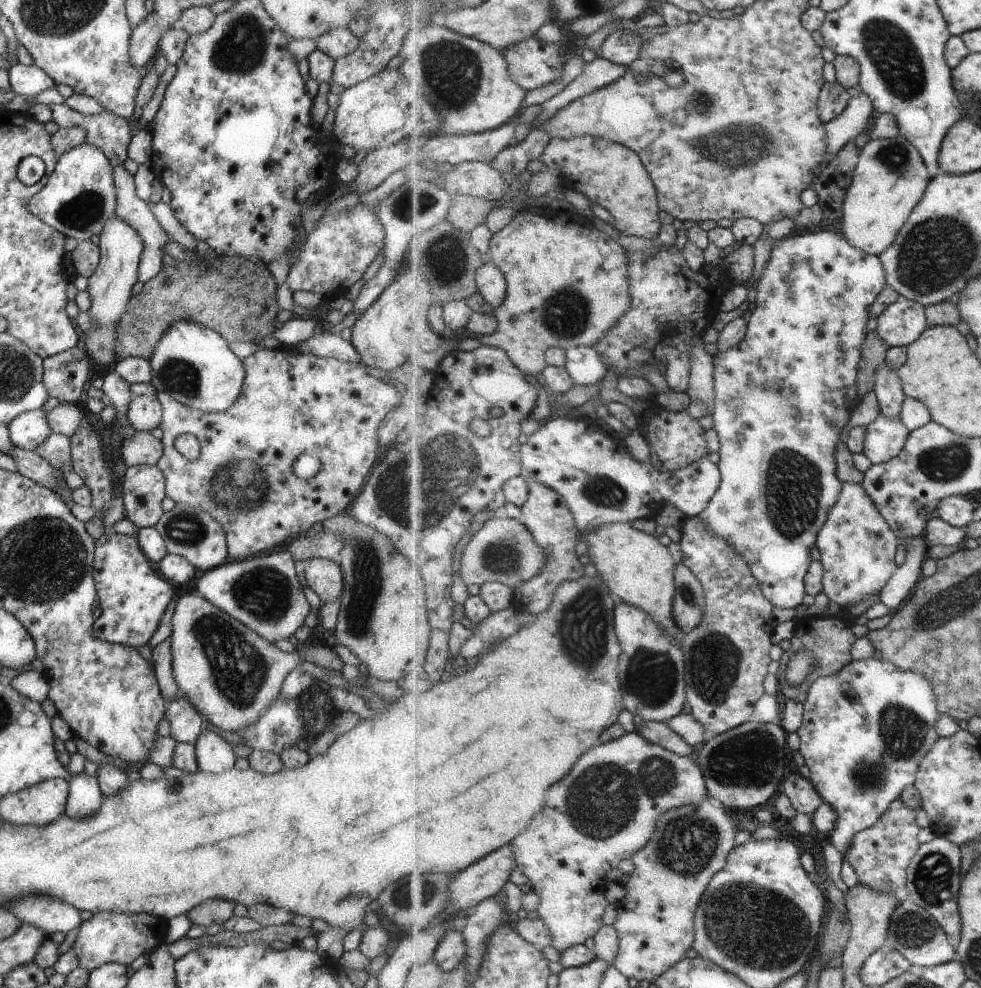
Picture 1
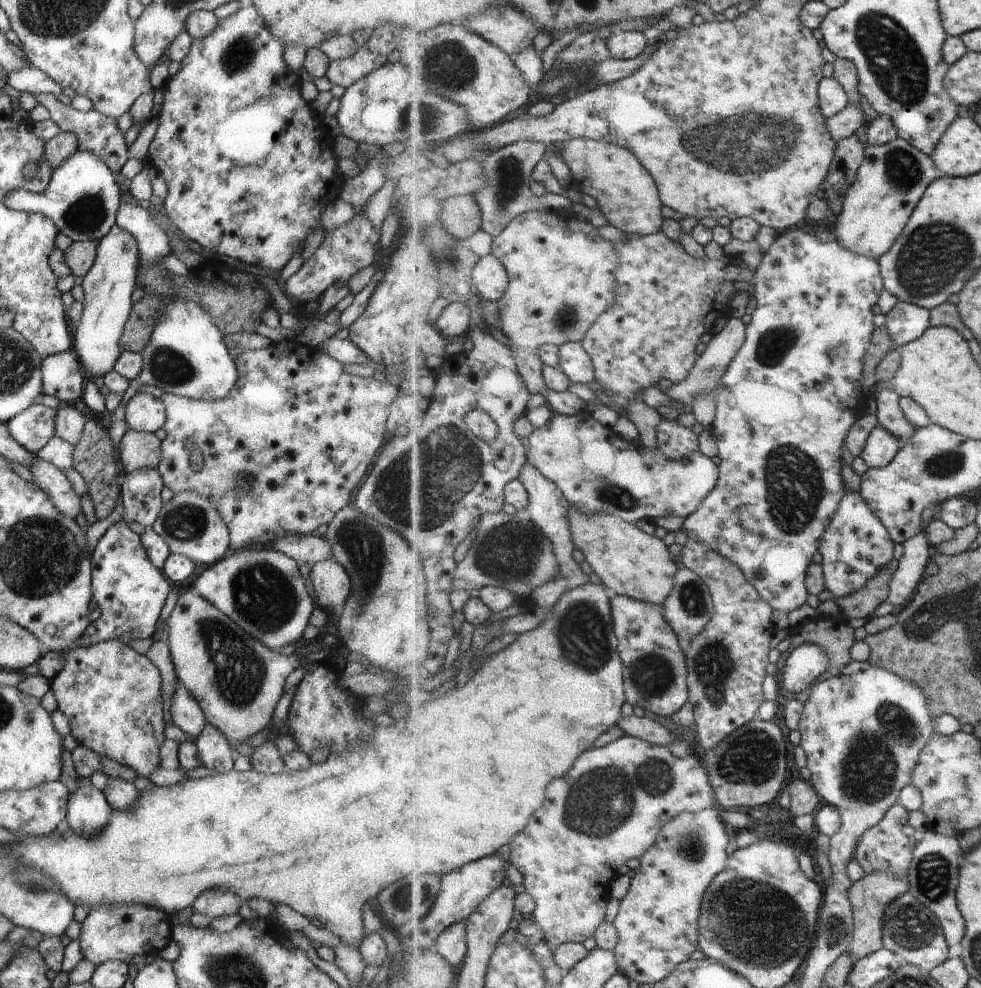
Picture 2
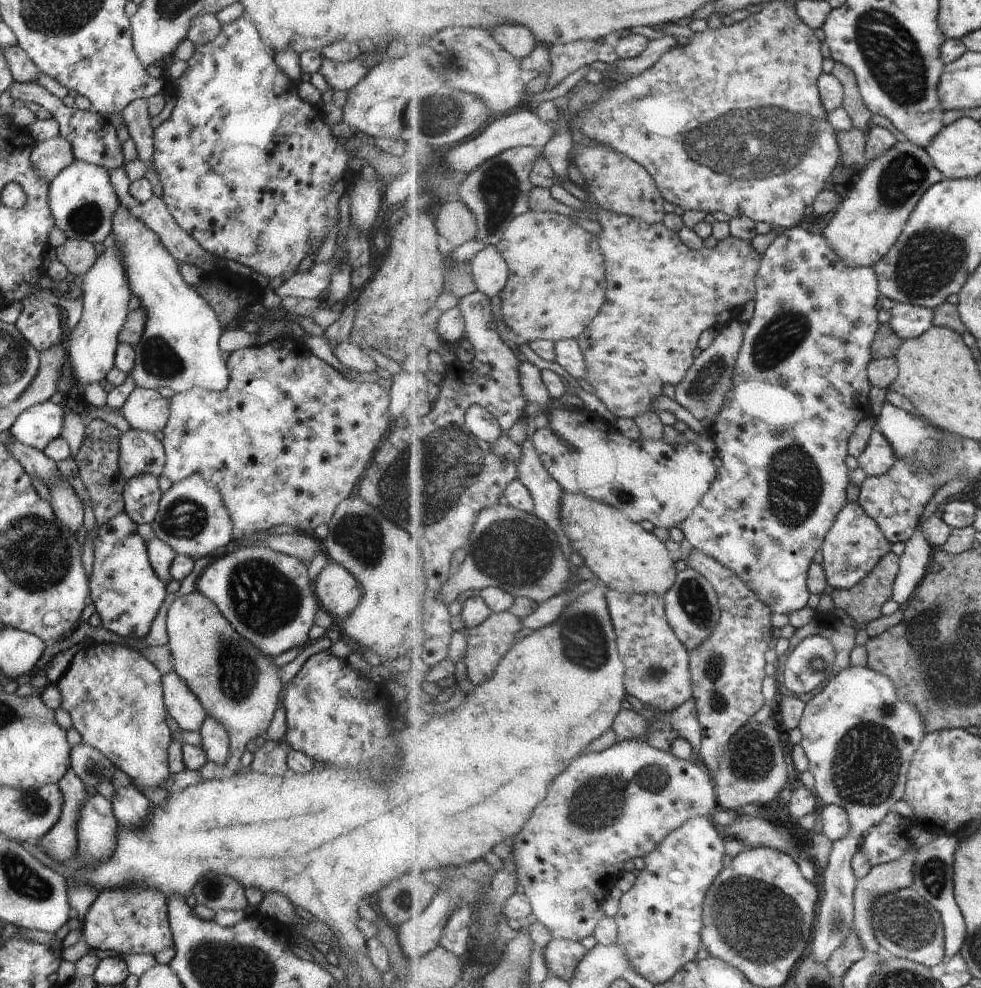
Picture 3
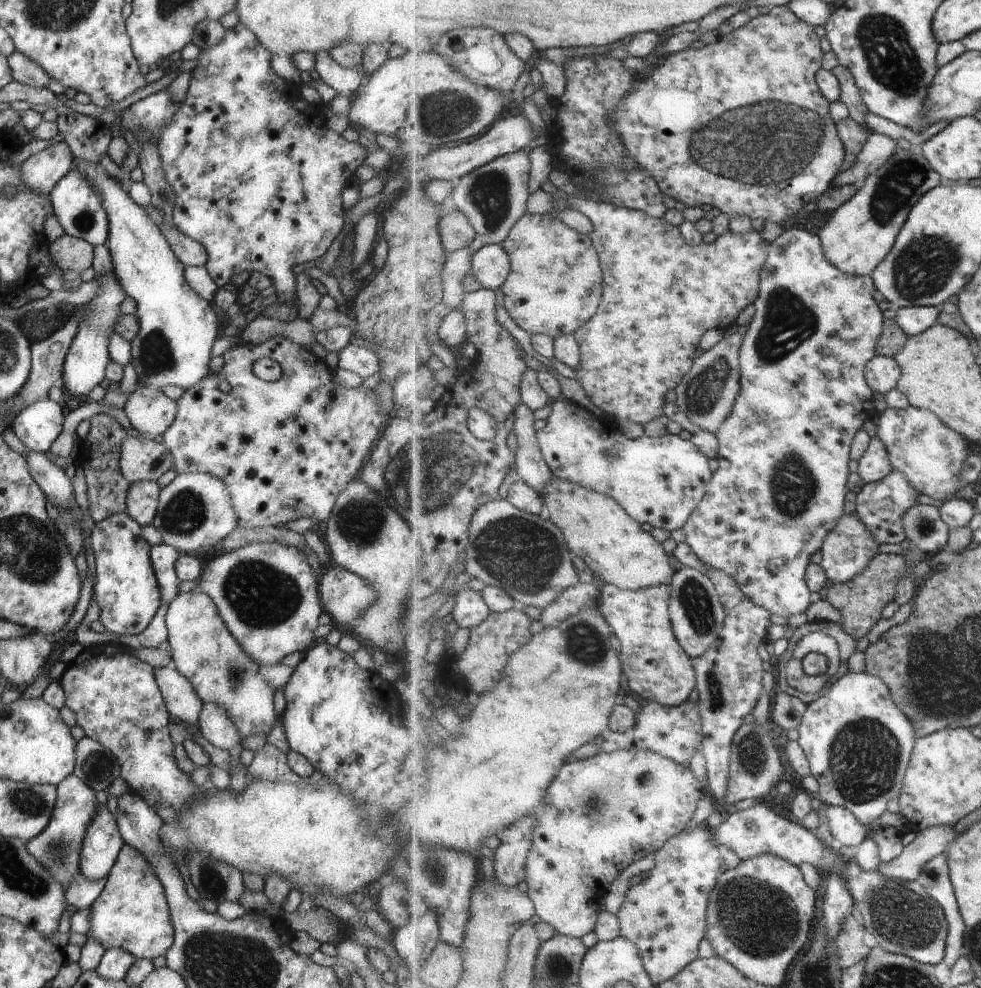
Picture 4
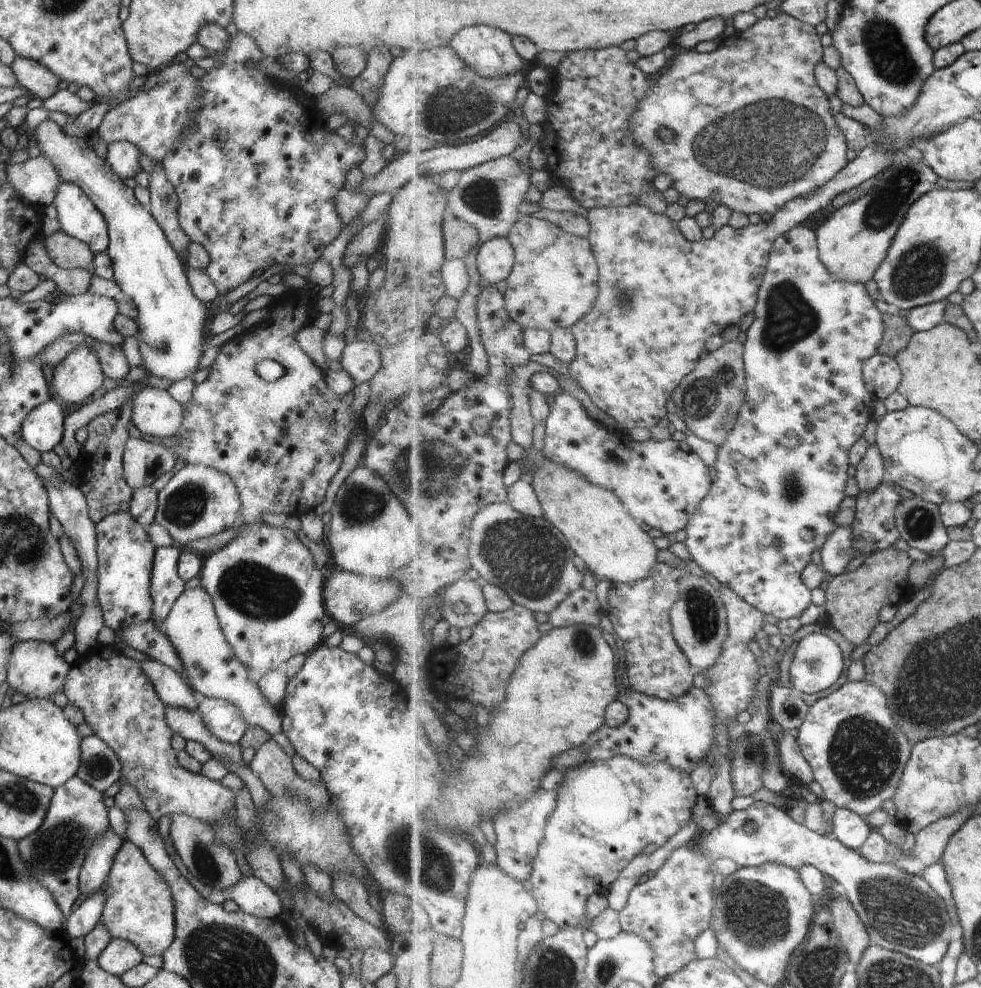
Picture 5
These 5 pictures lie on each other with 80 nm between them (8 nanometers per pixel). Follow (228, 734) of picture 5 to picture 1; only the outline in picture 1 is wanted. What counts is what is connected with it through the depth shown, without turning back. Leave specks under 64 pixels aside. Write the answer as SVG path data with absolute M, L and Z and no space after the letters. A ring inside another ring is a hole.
M203 729L194 740L193 746L199 771L220 773L233 766L236 757L232 746L217 733Z

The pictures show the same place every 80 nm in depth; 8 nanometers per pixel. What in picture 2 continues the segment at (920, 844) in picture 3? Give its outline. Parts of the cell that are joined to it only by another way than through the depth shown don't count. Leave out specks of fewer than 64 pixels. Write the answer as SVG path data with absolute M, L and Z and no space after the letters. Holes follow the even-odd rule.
M875 871L866 874L851 887L849 896L854 910L854 935L849 951L852 952L854 966L864 956L876 953L884 947L883 918L887 914L887 908L895 899L909 890L910 884L905 877L895 876L887 871Z

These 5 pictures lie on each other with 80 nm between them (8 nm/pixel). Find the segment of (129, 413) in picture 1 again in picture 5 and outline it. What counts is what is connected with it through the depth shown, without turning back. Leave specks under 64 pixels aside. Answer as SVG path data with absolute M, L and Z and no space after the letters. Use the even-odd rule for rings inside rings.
M146 387L132 400L132 424L157 438L174 436L182 421L182 404L162 389Z

